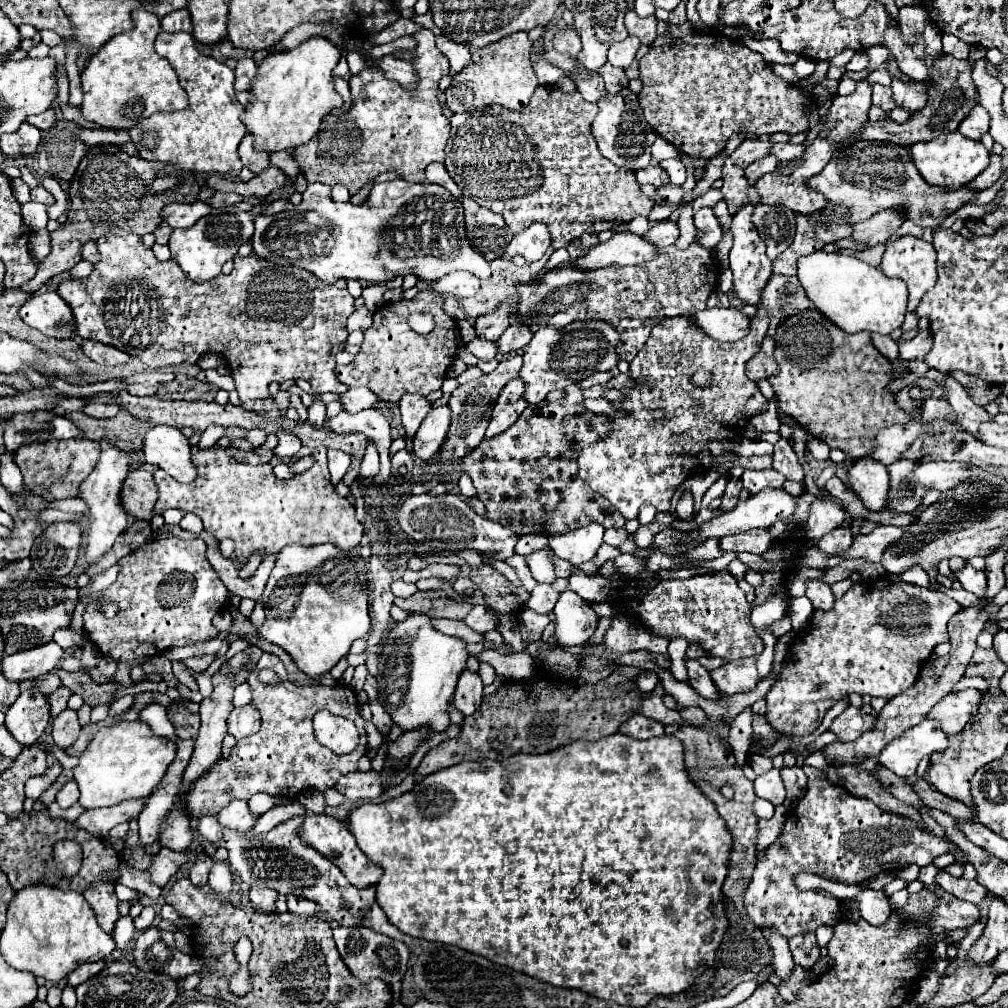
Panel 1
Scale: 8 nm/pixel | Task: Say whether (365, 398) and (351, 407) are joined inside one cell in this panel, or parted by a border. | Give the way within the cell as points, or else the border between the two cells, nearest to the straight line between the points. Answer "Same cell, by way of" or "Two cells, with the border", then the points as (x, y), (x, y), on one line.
Same cell, by way of (358, 403)

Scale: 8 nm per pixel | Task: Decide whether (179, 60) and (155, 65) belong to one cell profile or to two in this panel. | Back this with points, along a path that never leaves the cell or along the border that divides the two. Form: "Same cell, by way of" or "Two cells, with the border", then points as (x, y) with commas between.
Two cells, with the border (145, 119), (157, 113), (181, 112), (189, 106), (188, 95), (179, 84), (176, 71), (165, 58), (162, 58), (156, 52), (155, 39), (161, 31)

